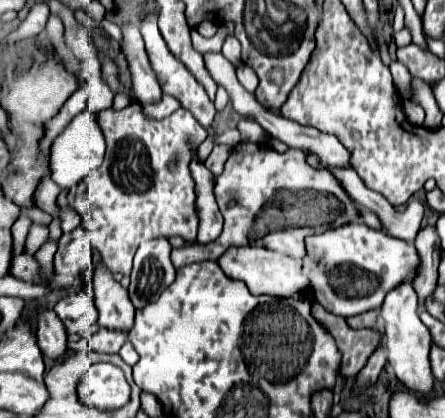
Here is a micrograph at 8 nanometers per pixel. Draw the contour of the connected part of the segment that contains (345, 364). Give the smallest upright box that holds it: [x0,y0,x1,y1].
[313,304,379,378]

